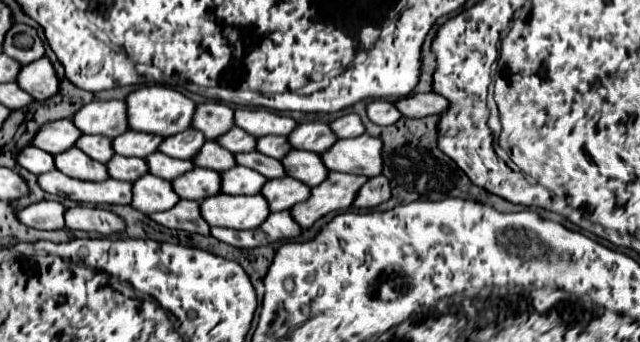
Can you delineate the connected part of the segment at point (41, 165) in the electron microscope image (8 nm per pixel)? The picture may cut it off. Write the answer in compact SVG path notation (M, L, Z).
M31 145L19 153L19 165L35 175L41 175L41 173L49 173L55 169L55 159L51 153Z

